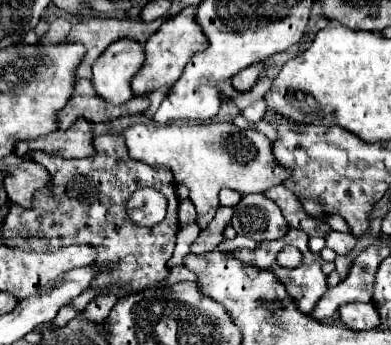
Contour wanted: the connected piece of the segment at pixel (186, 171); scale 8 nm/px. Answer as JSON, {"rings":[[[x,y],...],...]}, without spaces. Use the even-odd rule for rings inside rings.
{"rings":[[[229,122],[213,124],[135,124],[121,132],[133,160],[149,166],[165,166],[171,170],[175,184],[189,188],[189,200],[197,208],[197,224],[207,228],[219,208],[219,190],[231,188],[241,194],[263,192],[269,186],[277,186],[289,178],[289,172],[281,168],[271,154],[271,140],[255,130],[239,130]],[[227,142],[235,144],[235,150],[227,150]]]}

